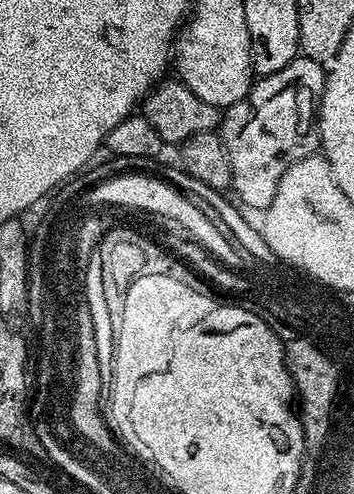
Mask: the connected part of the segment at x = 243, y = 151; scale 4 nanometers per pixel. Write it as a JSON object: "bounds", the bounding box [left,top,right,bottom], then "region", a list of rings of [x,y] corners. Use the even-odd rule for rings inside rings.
{"bounds":[219,56,326,212],"region":[[[298,56],[279,72],[258,77],[247,96],[222,113],[219,133],[233,173],[231,190],[237,193],[236,201],[242,207],[264,212],[275,200],[283,172],[291,164],[318,153],[315,96],[325,86],[326,73],[322,63]]]}

